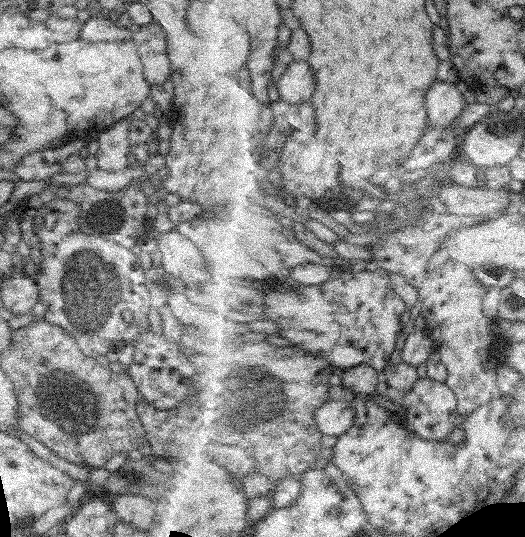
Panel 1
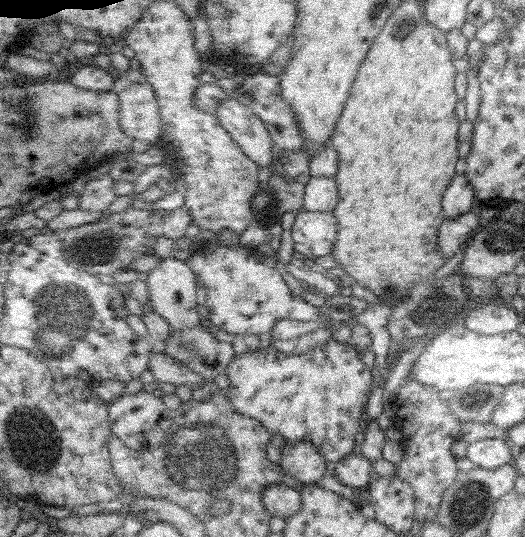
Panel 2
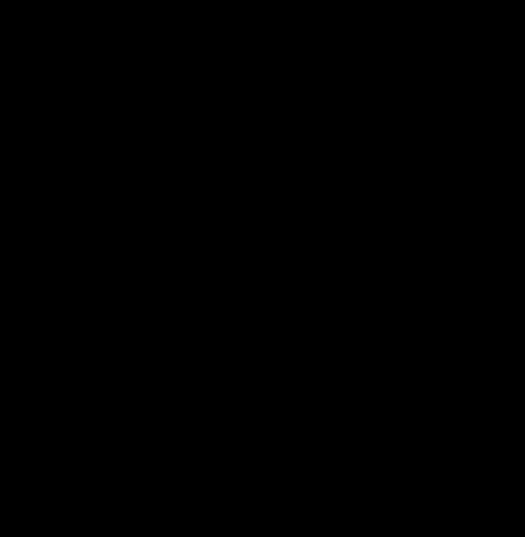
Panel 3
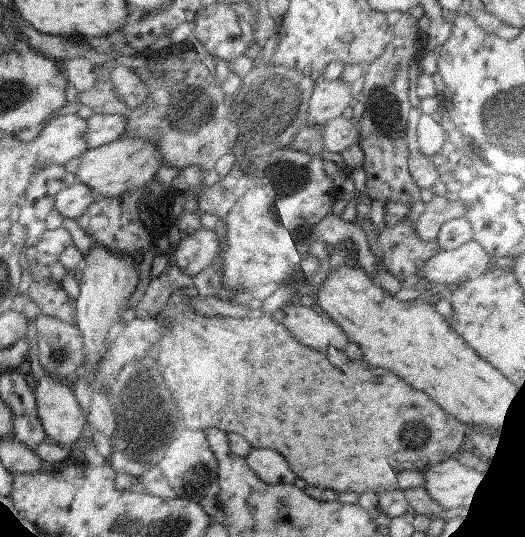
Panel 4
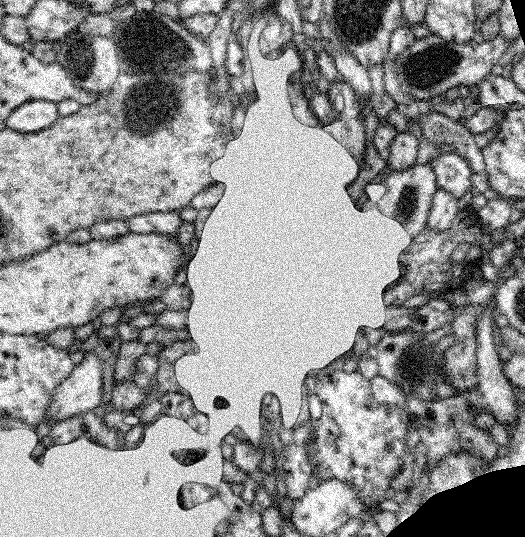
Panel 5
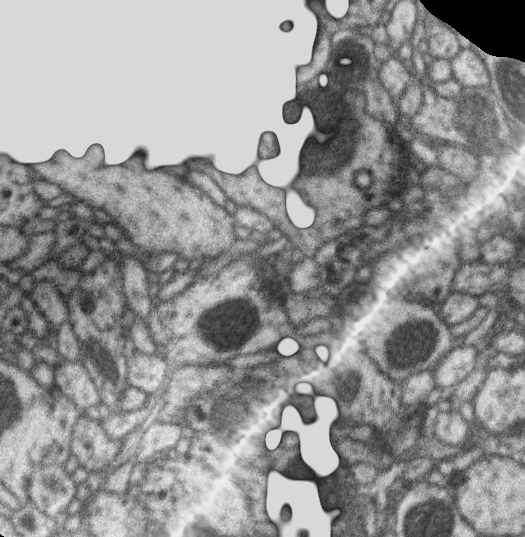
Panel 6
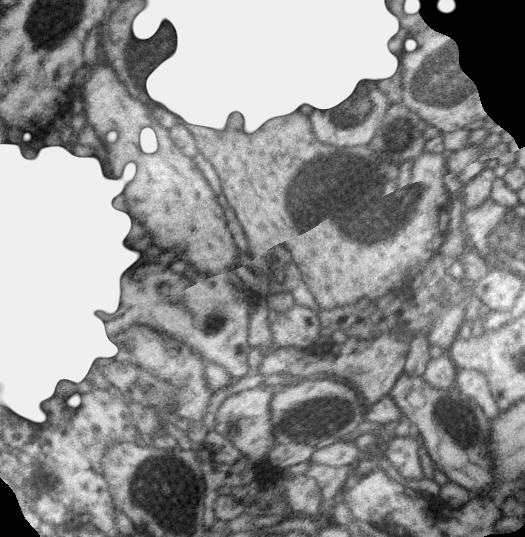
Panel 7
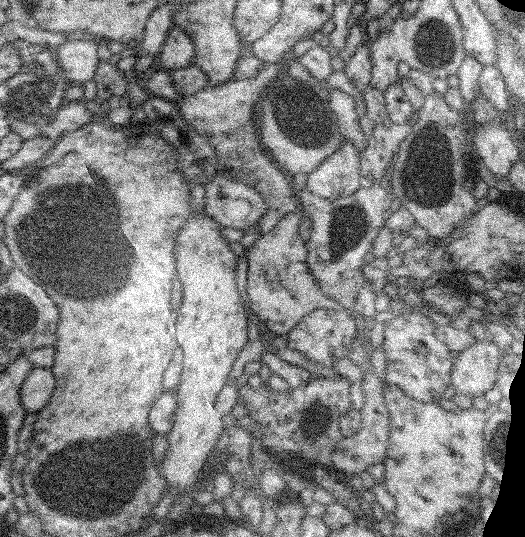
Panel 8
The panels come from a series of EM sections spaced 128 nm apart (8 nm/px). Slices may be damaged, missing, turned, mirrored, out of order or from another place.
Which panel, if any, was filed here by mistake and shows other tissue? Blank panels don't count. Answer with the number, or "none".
none

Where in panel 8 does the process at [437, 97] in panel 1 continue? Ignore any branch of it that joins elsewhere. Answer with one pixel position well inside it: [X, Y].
[36, 388]

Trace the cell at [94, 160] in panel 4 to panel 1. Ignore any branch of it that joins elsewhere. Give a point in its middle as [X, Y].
[364, 380]

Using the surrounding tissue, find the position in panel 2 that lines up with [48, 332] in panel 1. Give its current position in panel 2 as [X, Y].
[16, 353]

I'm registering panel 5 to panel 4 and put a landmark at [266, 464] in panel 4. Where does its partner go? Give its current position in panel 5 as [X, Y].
[41, 111]

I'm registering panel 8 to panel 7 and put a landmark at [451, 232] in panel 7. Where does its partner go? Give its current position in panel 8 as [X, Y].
[65, 152]

